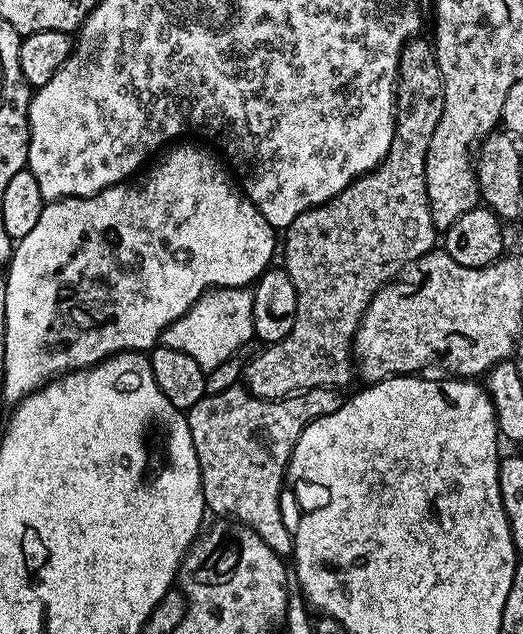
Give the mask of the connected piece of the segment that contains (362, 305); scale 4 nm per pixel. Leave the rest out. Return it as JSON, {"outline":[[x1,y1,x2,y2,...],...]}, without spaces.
{"outline":[[417,35,411,41,407,41,400,53,400,76,396,78,396,134,390,143,390,151,386,159,377,169,372,169,357,181,347,185,334,199,316,209,308,209,294,223,290,223,282,237,282,268,290,275,294,283,294,291,298,295,298,311,294,315,294,327,290,327,290,335,281,341,273,341,264,350,257,352,252,360,244,366,243,384,248,392,256,397,265,399,279,399,293,396,306,389,334,389,339,390,340,385,348,385,354,381,354,358,352,355,352,341,356,338,356,332,360,326,360,320,364,317,366,307,374,299,374,295,382,286,390,281,395,281,420,257,425,257,433,252,438,245,438,231,434,227,432,218,432,202,428,200,426,191,426,151,430,147,430,135,434,135,434,127,438,127,438,119,442,119,442,107,444,106,444,76,438,67,436,51,431,40,423,41,423,36]]}

